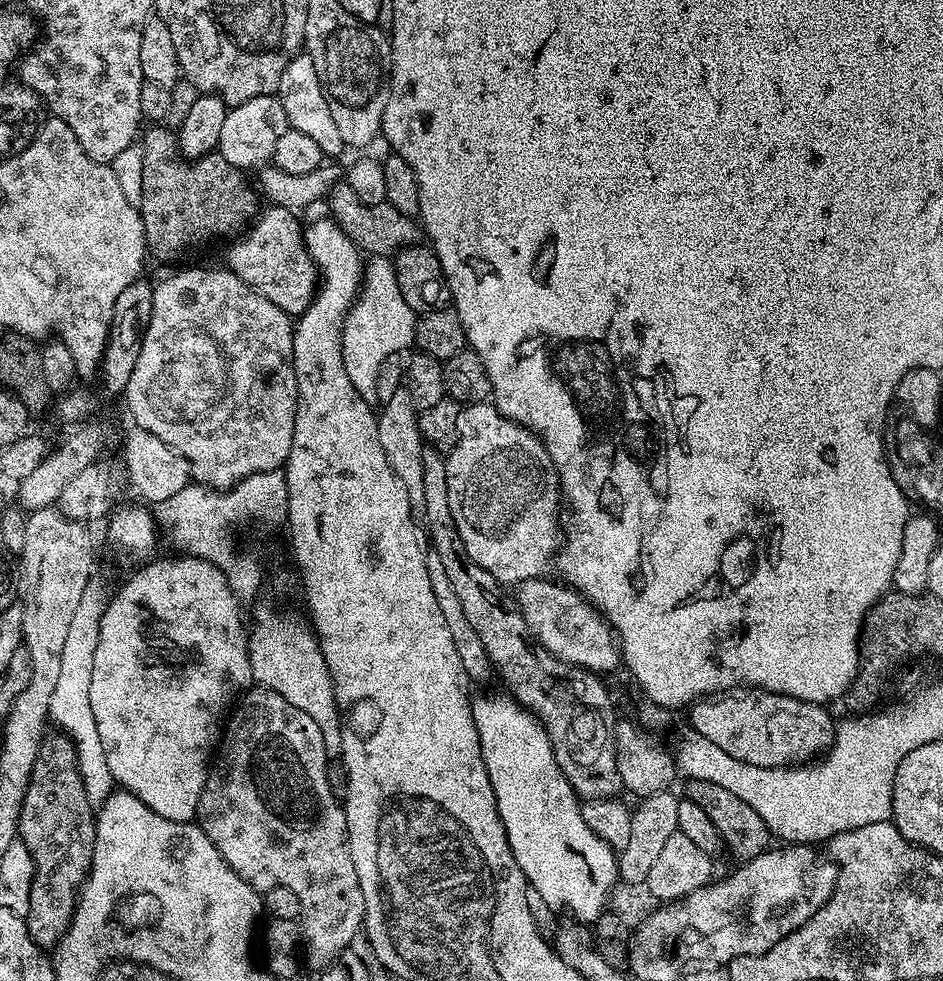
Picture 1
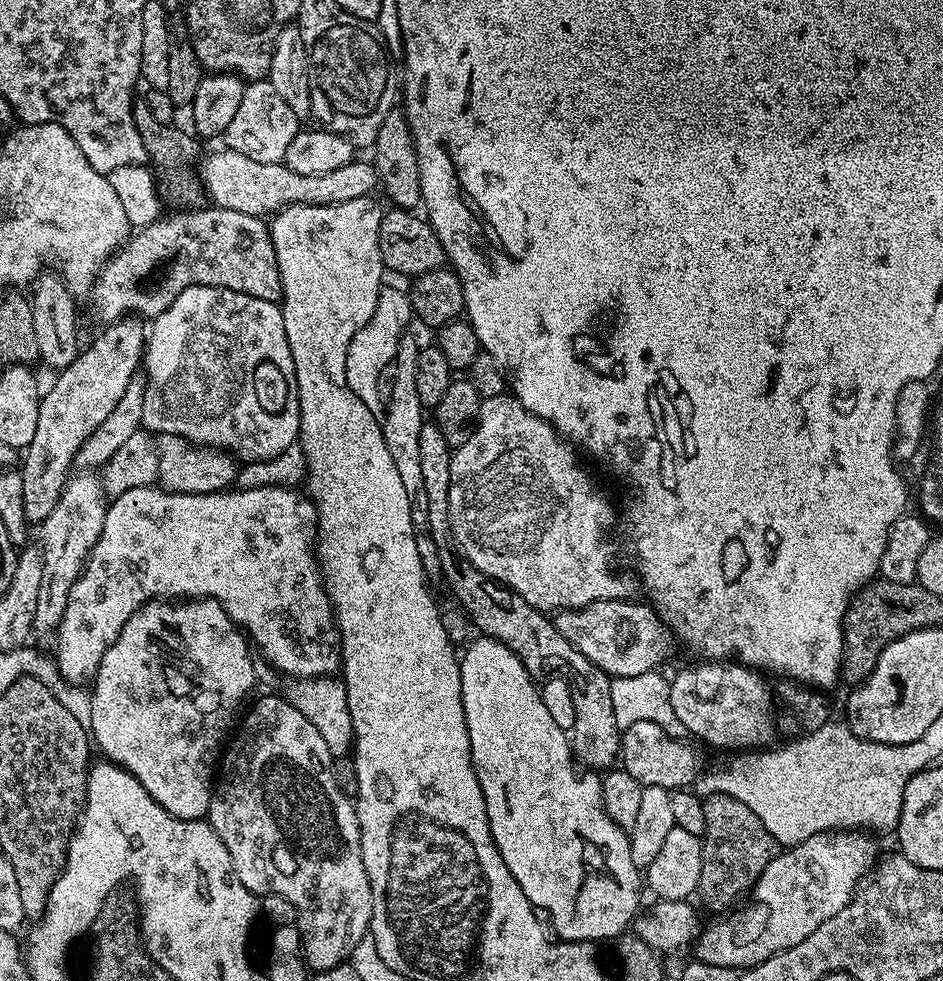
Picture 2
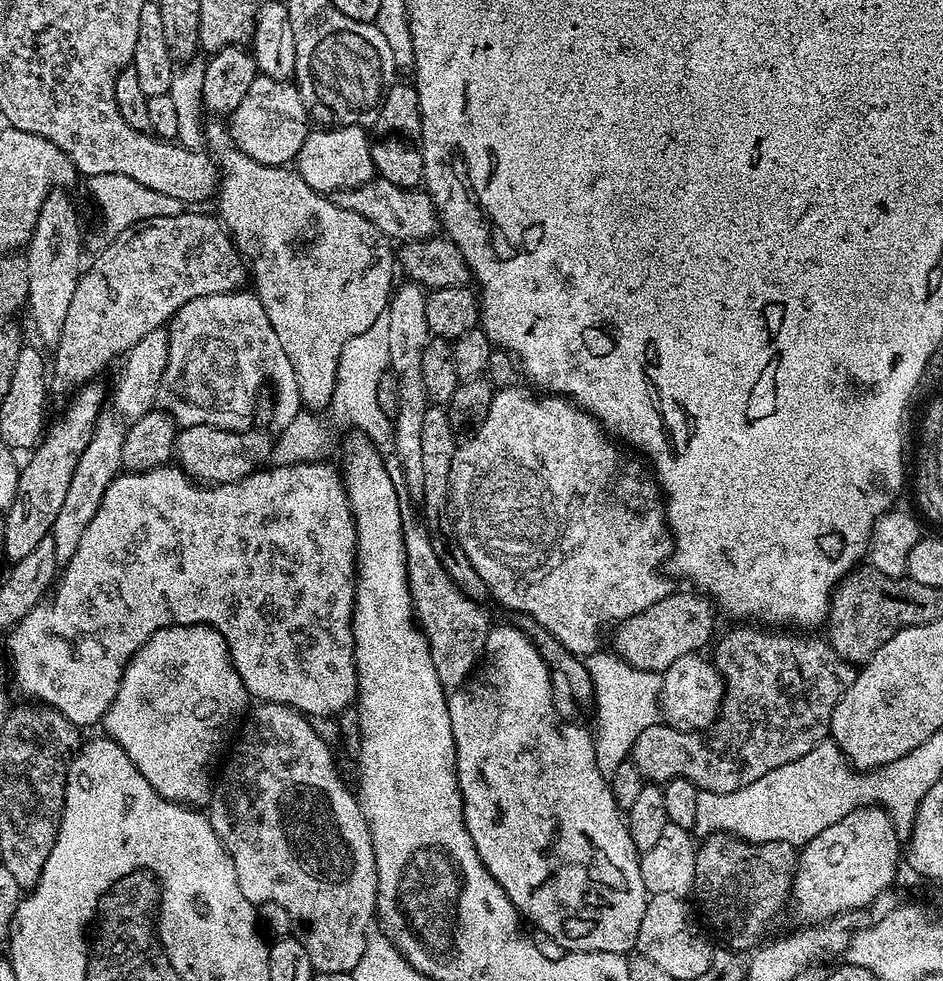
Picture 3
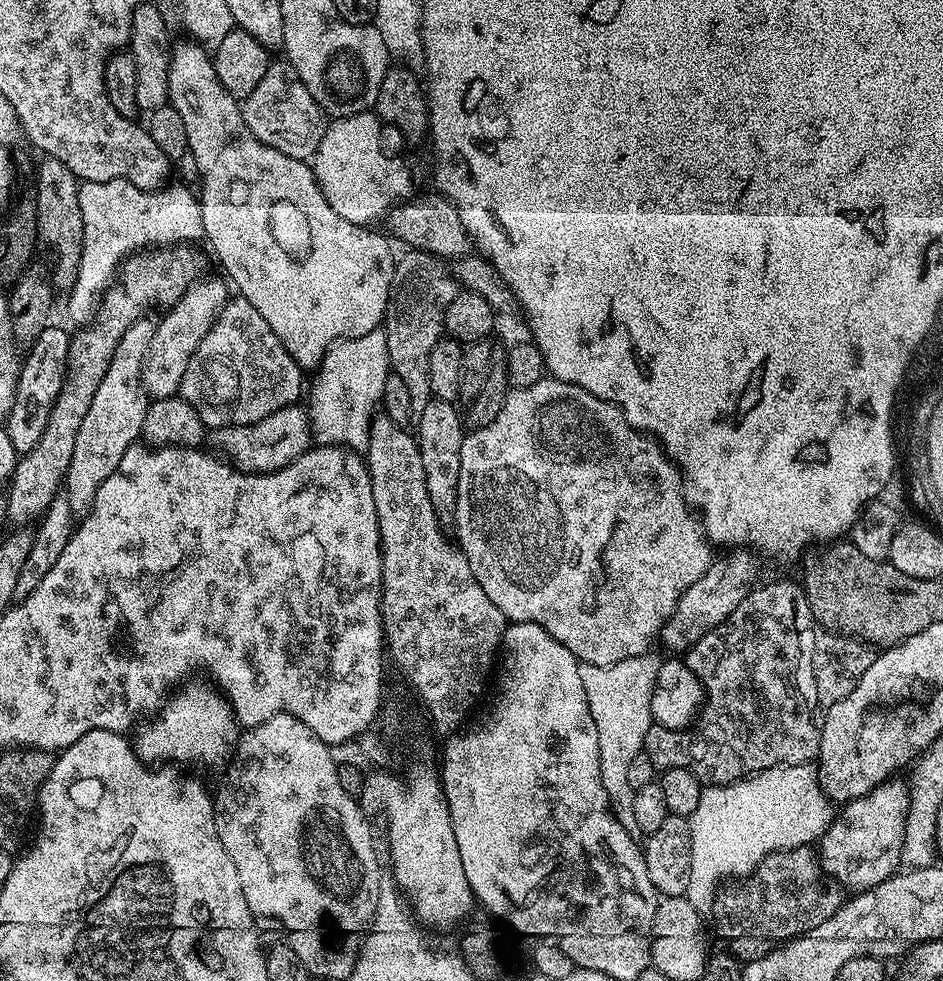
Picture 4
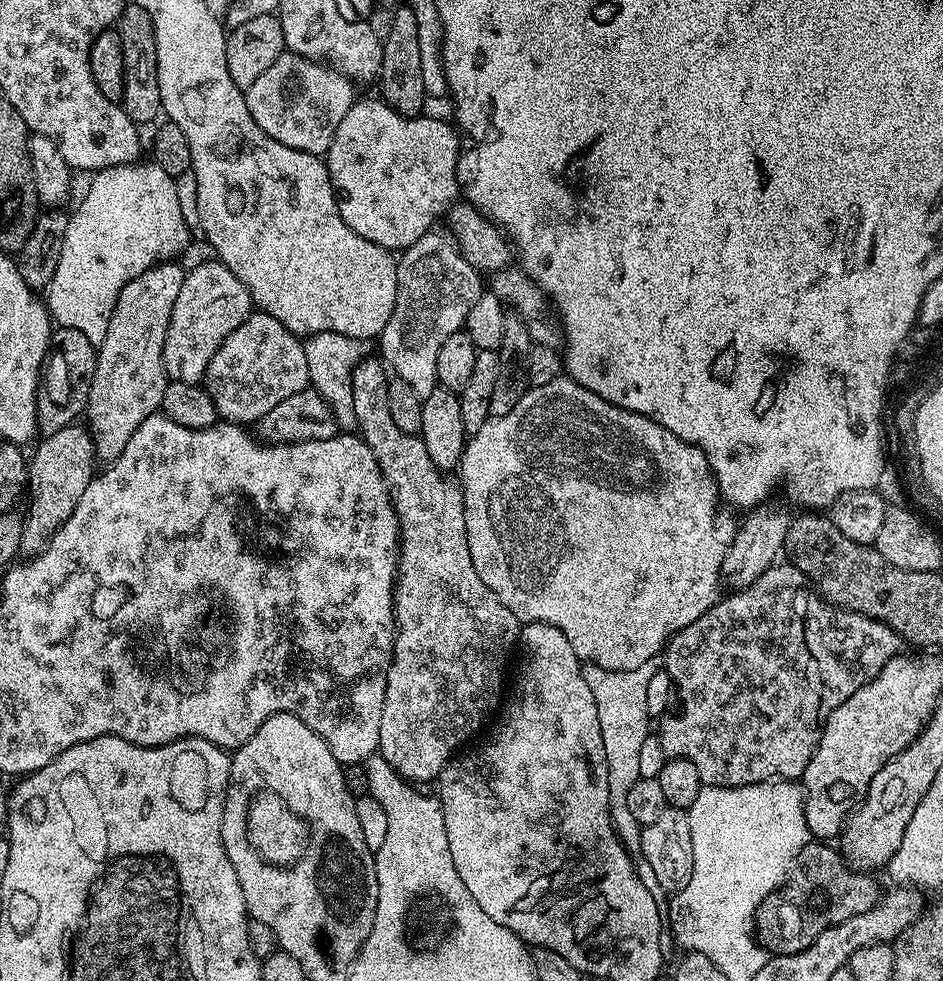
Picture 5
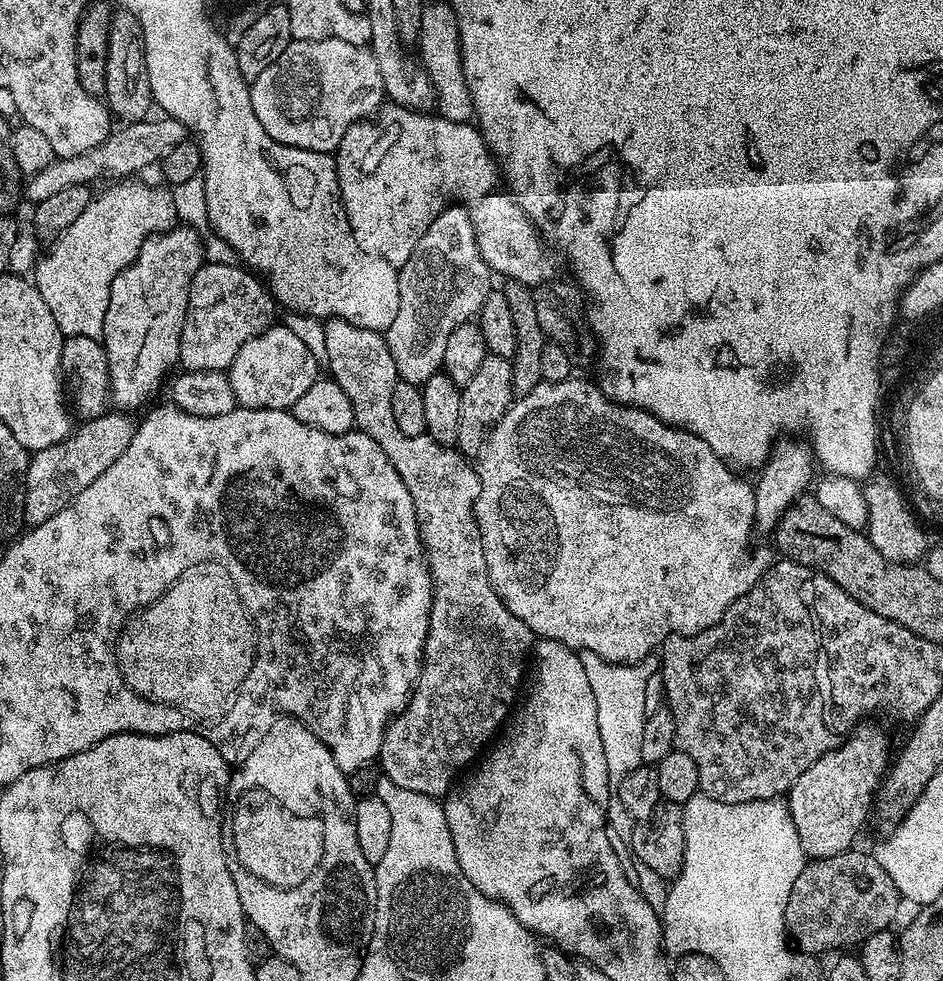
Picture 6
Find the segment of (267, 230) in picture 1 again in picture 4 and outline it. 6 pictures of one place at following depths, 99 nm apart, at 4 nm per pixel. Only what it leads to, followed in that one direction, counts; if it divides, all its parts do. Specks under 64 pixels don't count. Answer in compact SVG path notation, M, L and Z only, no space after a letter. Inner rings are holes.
M188 242L171 246L156 246L151 250L140 250L121 263L118 275L101 295L96 315L77 331L80 333L72 336L68 351L68 372L64 375L64 385L62 390L58 390L58 398L54 398L54 406L50 410L46 430L42 434L42 438L38 438L38 446L34 446L34 450L23 453L16 461L14 474L6 485L8 522L11 521L14 526L24 526L30 520L32 520L31 522L37 521L48 509L50 502L58 496L64 477L68 474L70 458L74 458L74 438L78 434L78 426L82 426L82 418L86 418L86 410L90 410L94 390L98 390L98 385L102 382L102 374L106 374L106 366L110 364L110 358L114 354L118 342L122 340L122 334L126 334L126 330L130 330L134 321L151 313L148 311L155 304L160 307L160 310L171 308L178 302L178 298L182 298L182 294L186 294L186 290L191 284L196 283L204 275L204 256L196 249L196 246Z

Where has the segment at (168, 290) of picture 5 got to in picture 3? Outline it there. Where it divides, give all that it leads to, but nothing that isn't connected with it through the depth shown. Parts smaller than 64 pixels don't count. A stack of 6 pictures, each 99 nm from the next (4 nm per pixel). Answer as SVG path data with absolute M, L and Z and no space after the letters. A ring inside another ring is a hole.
M101 415L90 438L90 446L86 446L86 450L82 450L82 458L78 458L74 478L70 478L70 490L66 490L66 503L59 511L51 530L54 538L54 554L57 565L60 566L67 564L70 558L74 558L74 550L78 550L78 542L82 542L82 534L86 534L86 526L90 526L90 518L98 514L98 506L102 506L102 496L106 494L110 482L122 468L126 428L119 415L108 415Z

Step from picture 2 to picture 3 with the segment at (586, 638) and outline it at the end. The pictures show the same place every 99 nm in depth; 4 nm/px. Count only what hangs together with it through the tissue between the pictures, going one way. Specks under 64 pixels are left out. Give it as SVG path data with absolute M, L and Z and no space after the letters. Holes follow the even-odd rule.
M688 590L681 596L670 594L642 614L619 621L615 625L615 655L630 666L647 672L663 672L678 658L686 658L691 652L699 653L713 639L712 627L716 624L717 609L707 596L696 590Z

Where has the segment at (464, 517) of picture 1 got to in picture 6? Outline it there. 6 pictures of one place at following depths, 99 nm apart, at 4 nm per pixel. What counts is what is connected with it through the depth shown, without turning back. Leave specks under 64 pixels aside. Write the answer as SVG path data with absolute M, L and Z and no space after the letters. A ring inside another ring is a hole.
M569 378L562 382L554 382L553 384L541 382L538 386L534 386L534 390L530 390L530 394L519 397L513 403L512 407L508 409L507 414L488 433L484 441L484 450L478 457L480 493L478 494L478 502L476 503L476 521L478 522L478 530L482 534L482 554L486 554L486 570L488 571L490 582L498 594L498 598L502 598L506 610L510 610L510 614L514 614L514 618L526 622L526 626L532 631L533 637L541 640L557 640L571 648L593 652L594 654L598 654L600 660L605 660L608 664L638 664L641 660L645 660L647 656L653 655L663 645L664 639L667 636L693 636L696 632L701 632L710 626L714 626L720 621L722 614L726 614L728 607L738 597L746 594L754 587L760 581L760 577L768 571L770 559L768 560L766 549L758 549L753 556L748 553L748 543L751 542L752 532L754 533L754 529L756 528L756 511L754 510L756 494L753 485L751 483L747 484L740 477L743 475L739 471L734 470L732 465L726 463L722 458L718 458L718 454L714 454L714 450L710 450L710 446L706 446L706 442L702 442L702 438L698 438L681 428L676 428L672 424L662 422L652 412L647 412L641 408L632 408L629 404L614 402L609 396L604 395L593 381L591 384L588 380L576 379Z

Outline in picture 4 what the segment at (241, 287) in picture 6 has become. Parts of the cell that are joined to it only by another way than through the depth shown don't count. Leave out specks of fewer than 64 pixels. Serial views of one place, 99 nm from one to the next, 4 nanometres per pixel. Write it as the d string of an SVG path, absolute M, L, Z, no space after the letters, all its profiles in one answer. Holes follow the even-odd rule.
M201 278L191 284L186 294L182 294L182 298L178 298L178 302L161 315L164 317L159 317L154 338L150 338L148 353L142 366L144 390L152 400L177 395L182 374L186 374L186 366L194 350L198 350L198 342L206 338L210 326L214 326L216 317L230 299L229 285L223 279L220 279L221 281L208 279Z

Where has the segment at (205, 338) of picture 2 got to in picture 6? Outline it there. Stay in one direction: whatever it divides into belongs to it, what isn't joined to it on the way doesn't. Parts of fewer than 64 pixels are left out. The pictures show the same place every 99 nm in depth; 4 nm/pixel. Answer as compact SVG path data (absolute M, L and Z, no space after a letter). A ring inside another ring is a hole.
M276 322L265 332L242 342L242 350L234 354L234 362L226 371L230 390L234 390L239 407L291 410L321 375L316 364L319 364L318 358L308 349L306 342L302 342L302 338L283 322Z

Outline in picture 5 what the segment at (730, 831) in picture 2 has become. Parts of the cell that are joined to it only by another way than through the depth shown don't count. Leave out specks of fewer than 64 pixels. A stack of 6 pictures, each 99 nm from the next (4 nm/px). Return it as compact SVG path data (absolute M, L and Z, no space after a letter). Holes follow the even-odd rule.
M810 842L798 854L796 863L787 873L785 884L781 883L777 891L772 892L760 904L756 912L756 931L754 933L756 943L769 954L777 956L789 956L806 950L815 942L820 934L830 930L832 926L838 926L840 922L846 922L848 918L854 918L856 914L866 914L876 903L880 901L882 887L876 881L875 875L866 872L857 872L844 861L843 856L831 843Z

